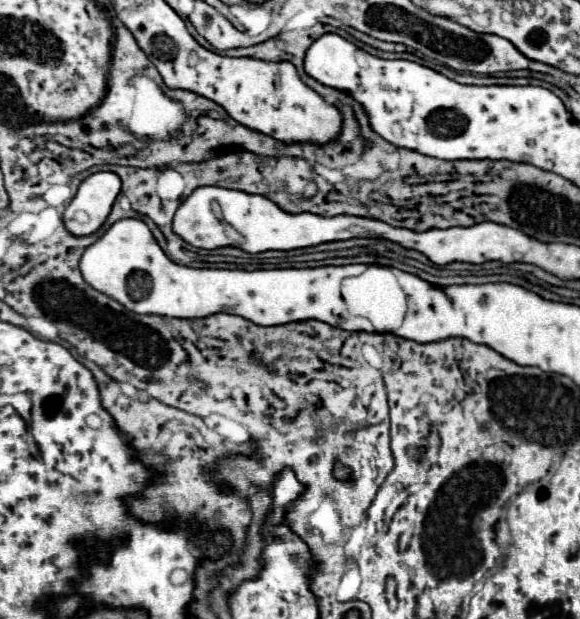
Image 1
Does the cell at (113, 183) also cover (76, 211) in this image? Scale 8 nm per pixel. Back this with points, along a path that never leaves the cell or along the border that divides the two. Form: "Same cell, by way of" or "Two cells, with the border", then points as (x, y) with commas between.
Same cell, by way of (91, 189)

